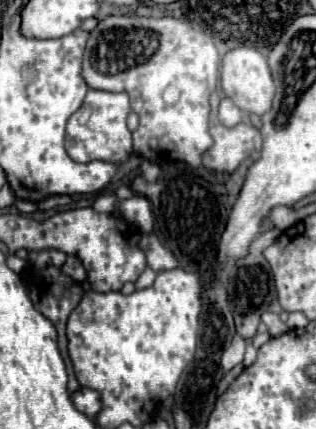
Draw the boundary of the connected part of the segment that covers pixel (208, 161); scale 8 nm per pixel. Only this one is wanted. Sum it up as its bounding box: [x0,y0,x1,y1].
[203,96,261,172]

